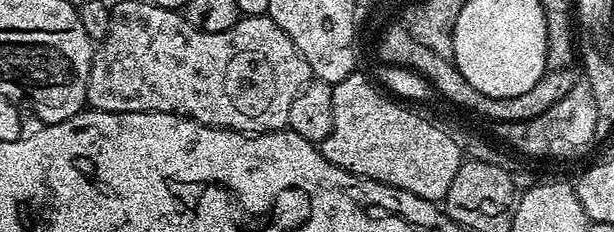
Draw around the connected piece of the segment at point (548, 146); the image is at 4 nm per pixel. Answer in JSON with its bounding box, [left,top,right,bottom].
[506,83,597,161]

